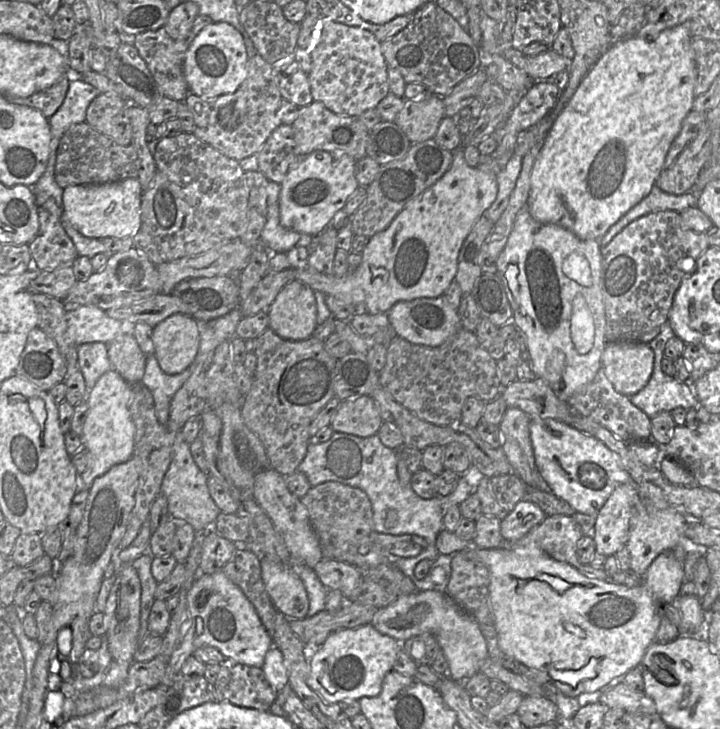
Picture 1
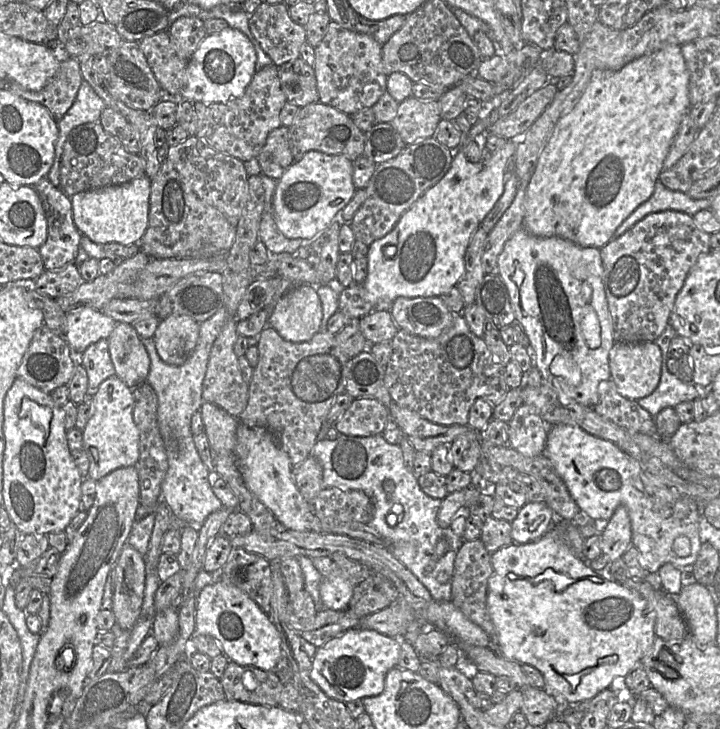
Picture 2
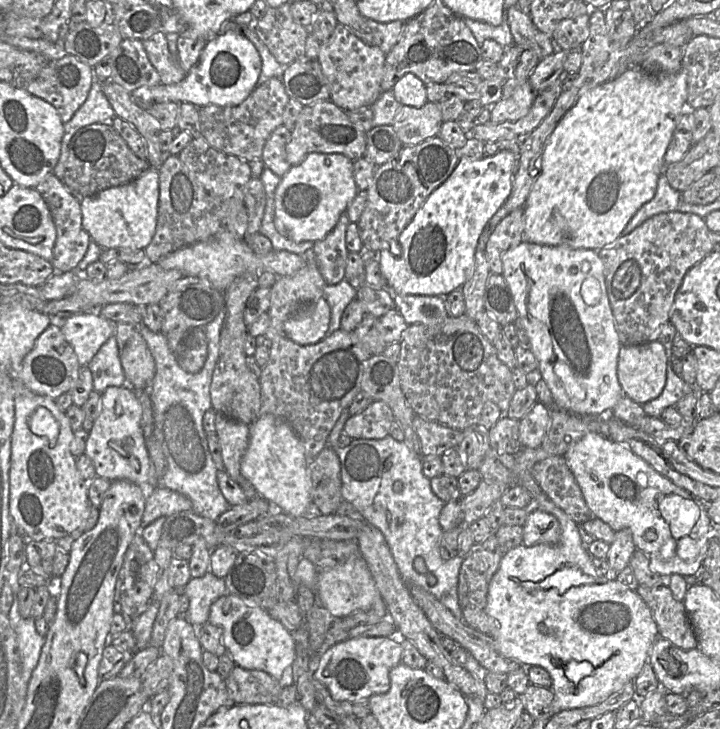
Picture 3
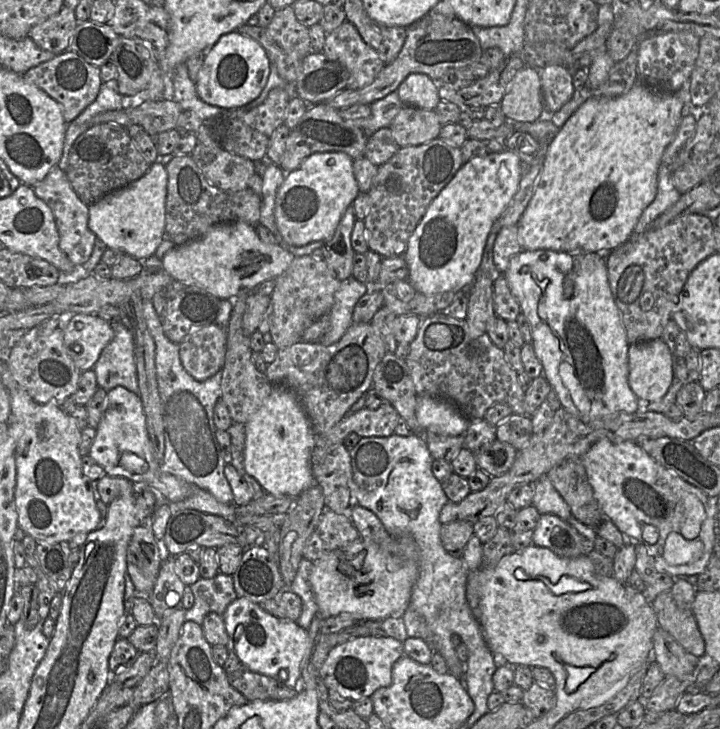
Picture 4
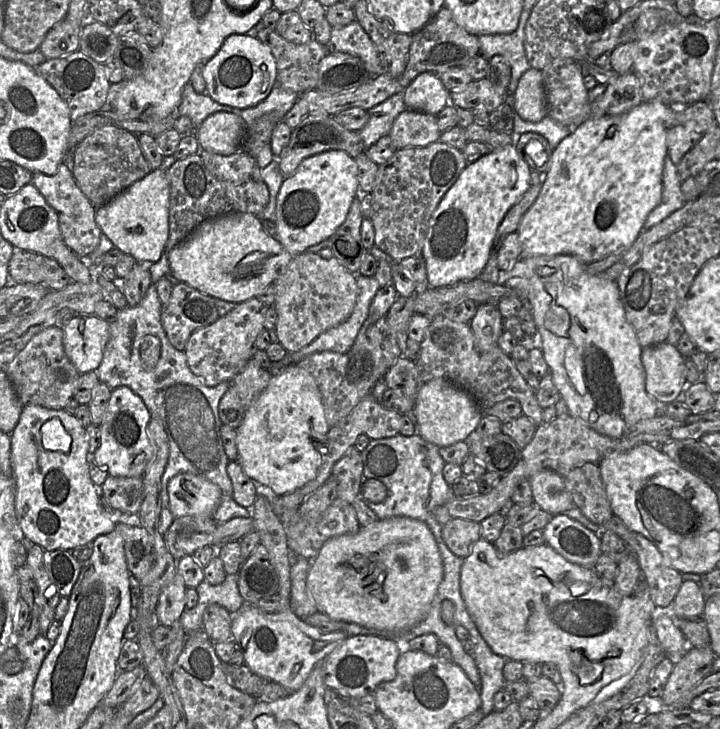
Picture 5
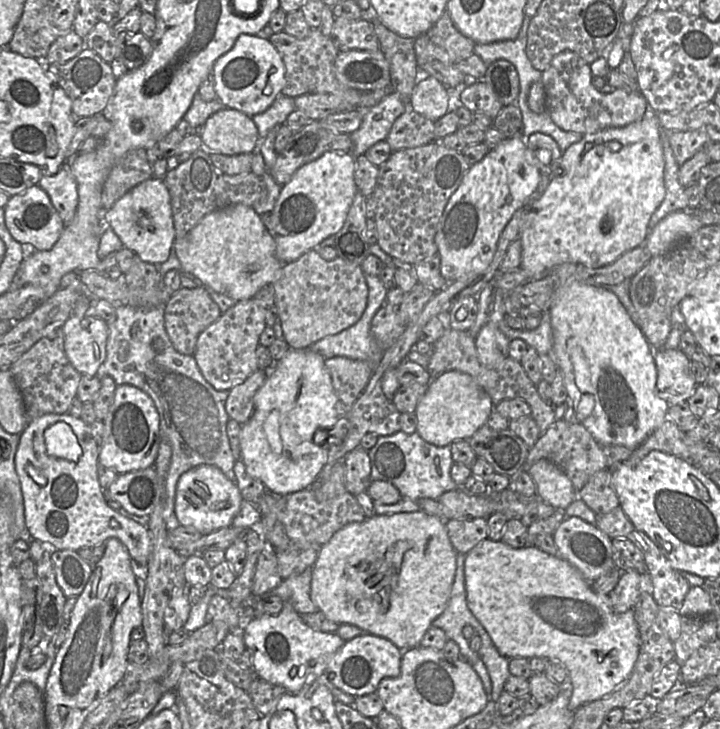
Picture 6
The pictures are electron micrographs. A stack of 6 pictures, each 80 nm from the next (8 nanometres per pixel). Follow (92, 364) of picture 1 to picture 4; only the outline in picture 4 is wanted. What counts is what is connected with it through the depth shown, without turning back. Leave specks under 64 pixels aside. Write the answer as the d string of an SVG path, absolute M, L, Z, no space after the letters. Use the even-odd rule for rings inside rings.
M122 322L112 325L114 337L102 350L92 369L98 387L109 391L122 386L139 395L133 333Z

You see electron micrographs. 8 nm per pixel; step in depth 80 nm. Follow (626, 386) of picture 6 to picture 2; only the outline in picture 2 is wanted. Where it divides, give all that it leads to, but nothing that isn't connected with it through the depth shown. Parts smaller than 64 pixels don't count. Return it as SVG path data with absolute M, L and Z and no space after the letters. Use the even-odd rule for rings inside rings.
M521 228L505 244L501 254L498 257L498 268L498 276L505 284L508 291L510 303L515 314L515 320L522 326L529 339L530 347L535 353L535 367L539 370L544 383L555 390L563 403L578 403L583 406L593 407L598 401L599 384L602 381L611 379L609 353L616 344L605 295L603 283L603 264L600 249L593 247L582 247L560 237L535 237L529 234L524 228Z

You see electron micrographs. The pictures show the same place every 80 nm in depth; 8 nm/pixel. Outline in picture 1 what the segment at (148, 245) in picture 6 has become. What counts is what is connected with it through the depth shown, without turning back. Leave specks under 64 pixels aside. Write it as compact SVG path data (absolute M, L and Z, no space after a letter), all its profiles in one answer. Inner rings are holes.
M138 179L100 185L75 185L63 189L63 214L70 224L88 238L133 237L141 228L143 190Z

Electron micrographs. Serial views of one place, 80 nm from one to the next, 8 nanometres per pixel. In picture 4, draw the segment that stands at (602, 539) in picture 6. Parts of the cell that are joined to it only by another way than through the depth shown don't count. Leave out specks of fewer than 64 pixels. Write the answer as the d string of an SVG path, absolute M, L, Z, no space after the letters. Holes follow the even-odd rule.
M541 514L533 529L533 544L551 549L562 557L587 556L594 550L590 540L557 515Z

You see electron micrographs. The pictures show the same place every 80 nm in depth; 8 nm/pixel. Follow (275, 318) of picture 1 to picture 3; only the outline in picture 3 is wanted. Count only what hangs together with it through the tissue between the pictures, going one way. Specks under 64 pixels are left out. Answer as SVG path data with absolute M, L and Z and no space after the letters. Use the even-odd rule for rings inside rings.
M325 298L300 307L284 324L284 335L299 345L315 344L327 336L331 310Z

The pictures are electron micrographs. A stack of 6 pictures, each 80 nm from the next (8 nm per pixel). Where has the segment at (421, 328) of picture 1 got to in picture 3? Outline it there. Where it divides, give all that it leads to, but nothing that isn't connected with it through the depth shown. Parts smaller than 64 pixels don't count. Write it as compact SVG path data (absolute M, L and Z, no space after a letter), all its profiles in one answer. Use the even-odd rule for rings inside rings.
M386 287L386 290L394 298L397 311L410 325L434 326L448 316L444 298L441 296L398 294L390 287Z

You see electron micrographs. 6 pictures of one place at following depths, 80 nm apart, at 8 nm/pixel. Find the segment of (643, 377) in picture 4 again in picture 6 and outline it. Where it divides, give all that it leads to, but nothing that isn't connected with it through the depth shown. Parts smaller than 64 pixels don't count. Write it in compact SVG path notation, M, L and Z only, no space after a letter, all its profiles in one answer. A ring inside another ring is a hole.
M679 348L654 349L659 397L670 405L686 402L698 385L690 372L690 359Z

